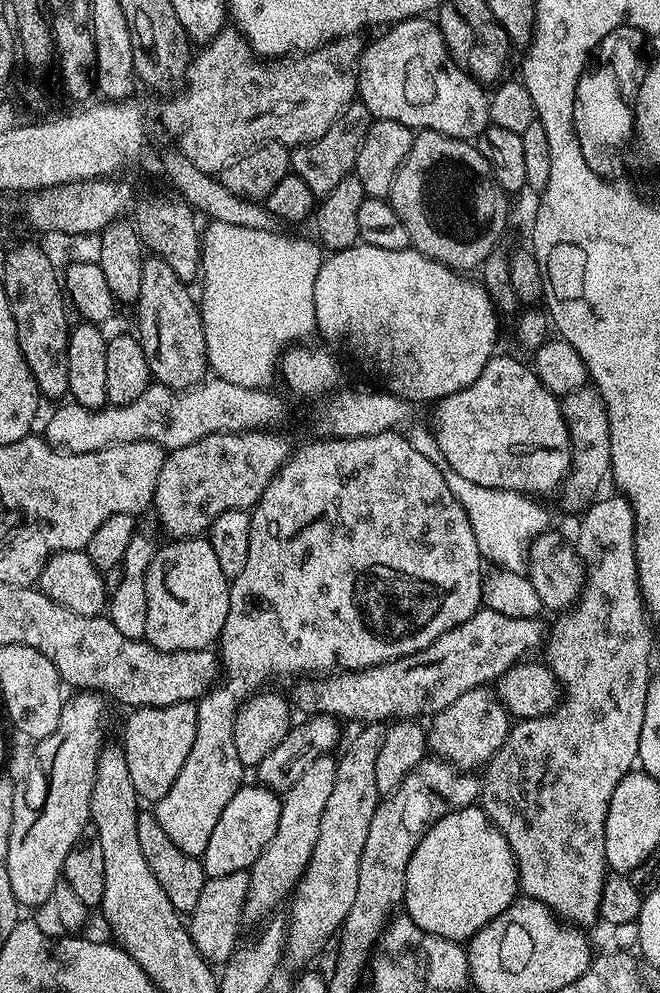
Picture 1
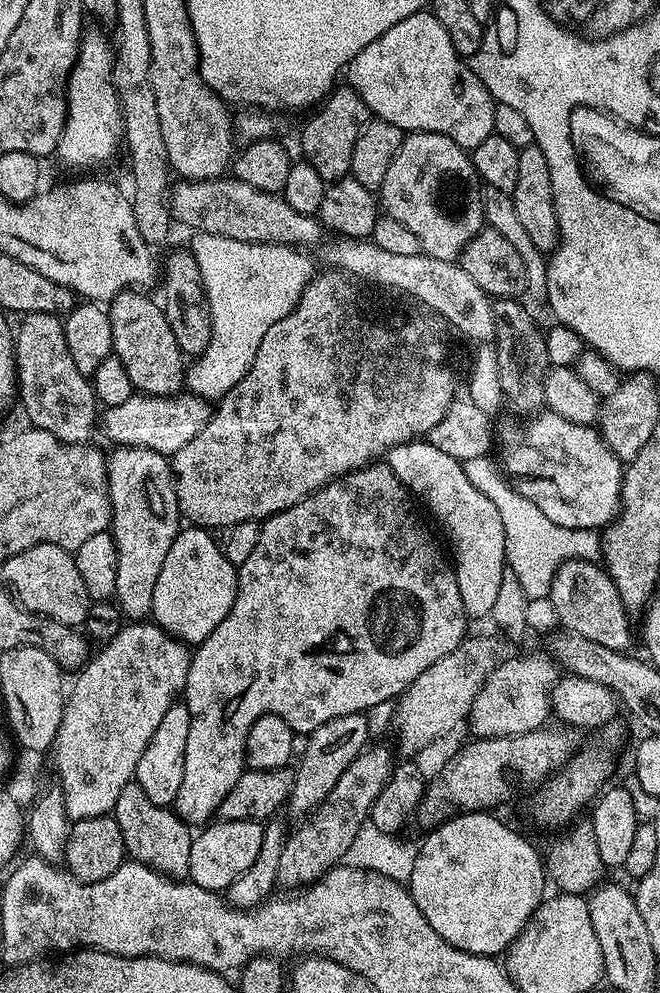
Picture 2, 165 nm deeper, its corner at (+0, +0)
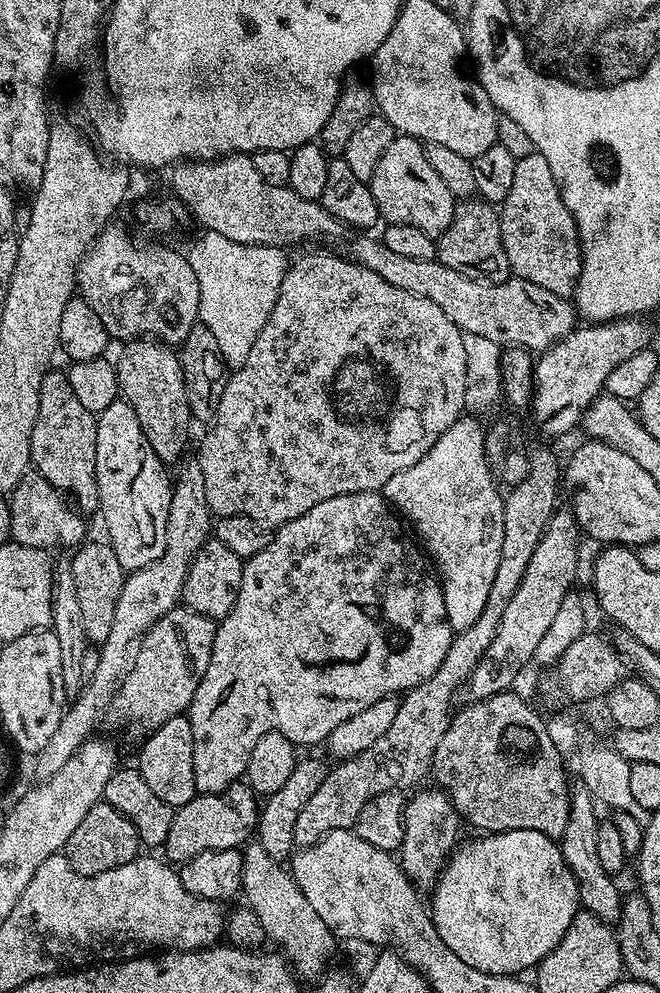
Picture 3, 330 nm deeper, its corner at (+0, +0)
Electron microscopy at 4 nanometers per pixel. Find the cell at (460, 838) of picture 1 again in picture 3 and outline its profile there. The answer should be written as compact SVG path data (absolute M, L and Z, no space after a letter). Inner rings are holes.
M538 830L490 832L477 835L477 837L477 840L472 840L466 845L463 843L460 847L457 847L456 851L449 857L441 876L431 889L430 911L432 921L438 930L438 938L442 938L442 942L446 942L446 946L450 946L450 950L454 950L454 954L458 954L459 958L462 958L467 965L485 971L486 974L515 977L517 974L524 974L527 968L528 971L535 969L536 965L544 961L546 954L550 954L550 950L554 950L554 946L558 946L558 942L562 942L566 930L570 930L570 922L574 922L576 913L581 911L578 886L574 882L574 874L570 874L570 866L566 866L566 862L562 858L559 843L553 837L542 834Z

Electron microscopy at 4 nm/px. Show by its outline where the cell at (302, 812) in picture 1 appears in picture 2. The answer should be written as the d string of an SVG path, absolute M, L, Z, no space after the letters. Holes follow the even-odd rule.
M363 712L342 714L342 718L334 718L310 733L307 737L308 745L301 756L299 753L298 763L294 768L287 811L292 811L296 818L303 817L318 807L326 798L326 794L330 794L330 790L334 790L338 778L342 778L342 770L346 770L346 766L350 766L350 762L354 762L354 758L358 758L358 754L364 751L369 743L368 718Z

